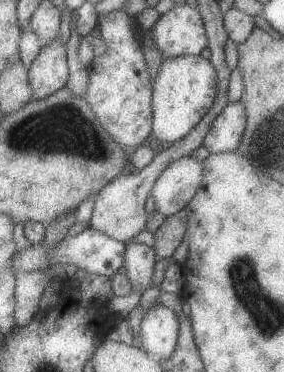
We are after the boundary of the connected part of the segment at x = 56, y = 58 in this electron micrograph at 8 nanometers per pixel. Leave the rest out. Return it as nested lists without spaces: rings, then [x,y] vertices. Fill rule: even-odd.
[[[61,38],[49,45],[42,45],[28,72],[31,100],[41,100],[67,84],[68,51]]]

